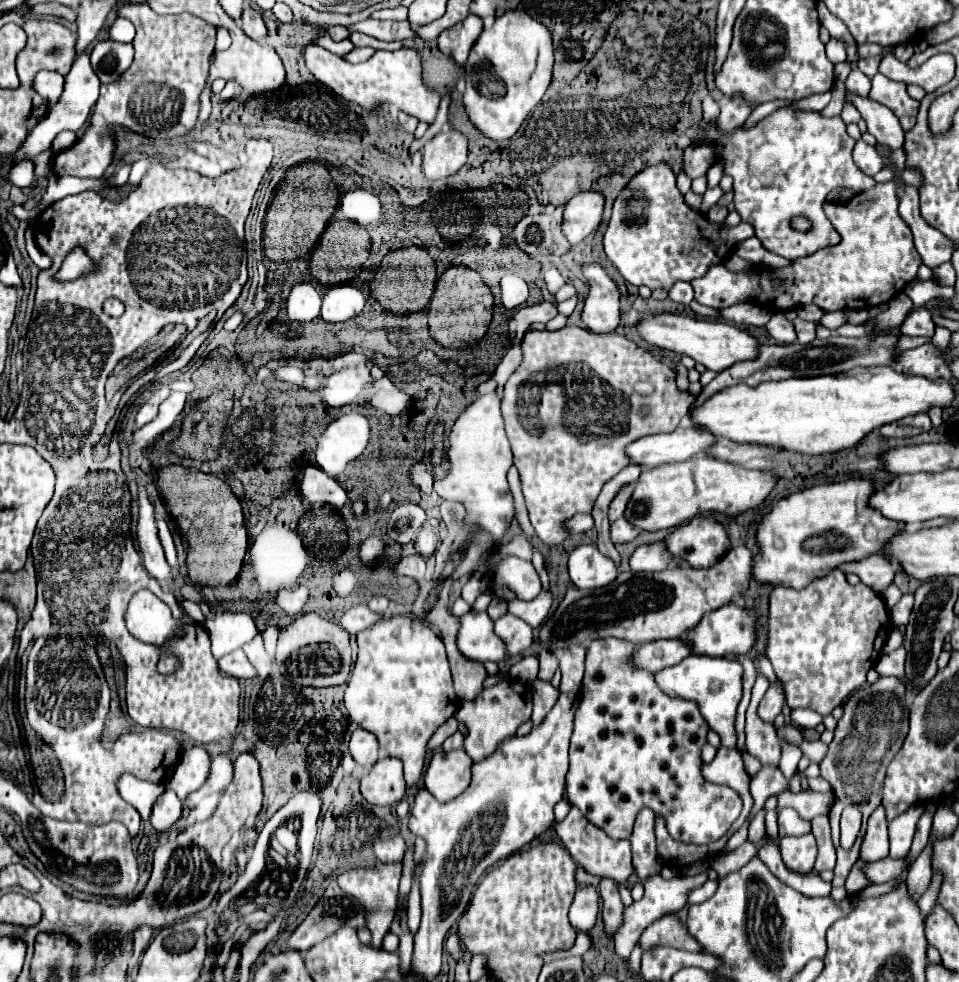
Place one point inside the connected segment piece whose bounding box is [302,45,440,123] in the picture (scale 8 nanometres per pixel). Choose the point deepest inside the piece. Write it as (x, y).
(395, 78)

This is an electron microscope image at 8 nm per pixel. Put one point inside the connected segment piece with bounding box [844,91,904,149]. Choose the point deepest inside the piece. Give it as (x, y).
(882, 123)

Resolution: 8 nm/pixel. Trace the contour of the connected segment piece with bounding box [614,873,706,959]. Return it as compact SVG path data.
M652 873L650 877L644 879L644 897L636 903L632 903L626 911L624 911L624 919L622 925L616 929L614 935L614 943L616 943L616 951L622 959L628 959L632 953L632 947L636 945L636 941L640 939L640 935L644 933L644 929L648 925L652 925L654 921L666 917L666 915L676 915L686 907L686 897L690 895L692 889L700 887L706 881L706 873L694 875L694 877L674 877L674 881L666 881L660 877L660 873Z

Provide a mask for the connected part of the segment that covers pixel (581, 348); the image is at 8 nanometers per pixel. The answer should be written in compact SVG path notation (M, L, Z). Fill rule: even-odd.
M566 325L558 331L528 331L522 339L522 361L504 385L502 417L506 421L506 435L512 445L514 465L520 473L524 501L536 535L546 545L562 543L566 539L562 521L576 513L592 513L602 485L628 465L624 447L646 435L674 431L696 399L698 395L682 391L676 385L676 373L670 367L624 335L598 335L578 325ZM558 375L576 375L574 407L568 407L566 389Z

